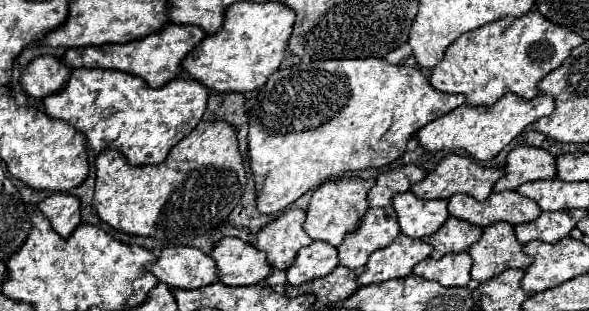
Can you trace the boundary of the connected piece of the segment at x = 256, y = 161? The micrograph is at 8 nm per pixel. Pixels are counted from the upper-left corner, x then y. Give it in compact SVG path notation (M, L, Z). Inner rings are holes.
M385 58L312 61L278 69L268 83L258 89L256 103L250 109L248 151L258 191L258 211L282 211L308 189L316 189L348 171L384 167L392 163L406 153L406 143L418 129L460 107L464 101L464 95L436 91L420 69L408 65L390 65Z

